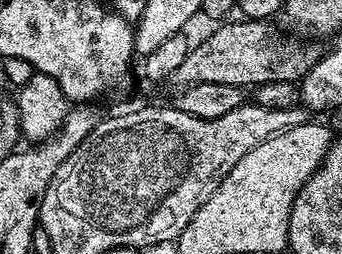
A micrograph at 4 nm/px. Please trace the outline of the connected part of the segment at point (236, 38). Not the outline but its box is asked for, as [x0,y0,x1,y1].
[173,18,319,86]

